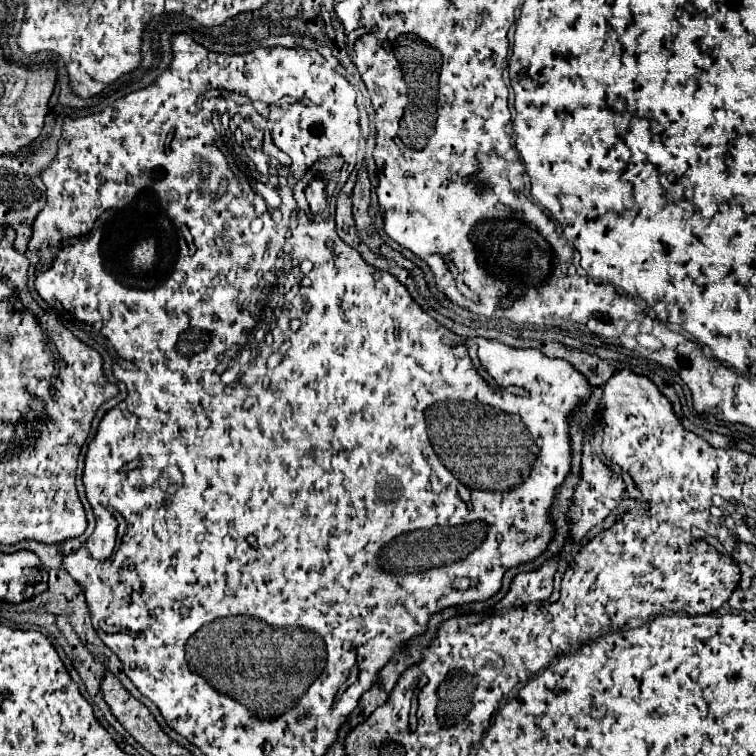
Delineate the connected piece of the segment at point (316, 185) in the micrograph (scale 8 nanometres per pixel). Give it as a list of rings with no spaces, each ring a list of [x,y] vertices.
[[[314,178],[305,189],[305,195],[310,214],[322,215],[325,209],[328,209],[328,196],[324,190],[323,183],[318,178]]]

